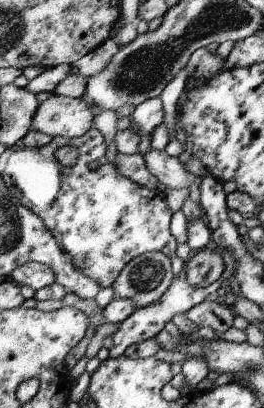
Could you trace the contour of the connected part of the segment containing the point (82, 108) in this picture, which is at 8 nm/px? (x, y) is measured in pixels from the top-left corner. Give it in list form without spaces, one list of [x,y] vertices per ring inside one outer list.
[[[53,93],[38,105],[30,129],[52,138],[63,136],[75,139],[94,127],[93,112],[85,98],[72,98]]]

